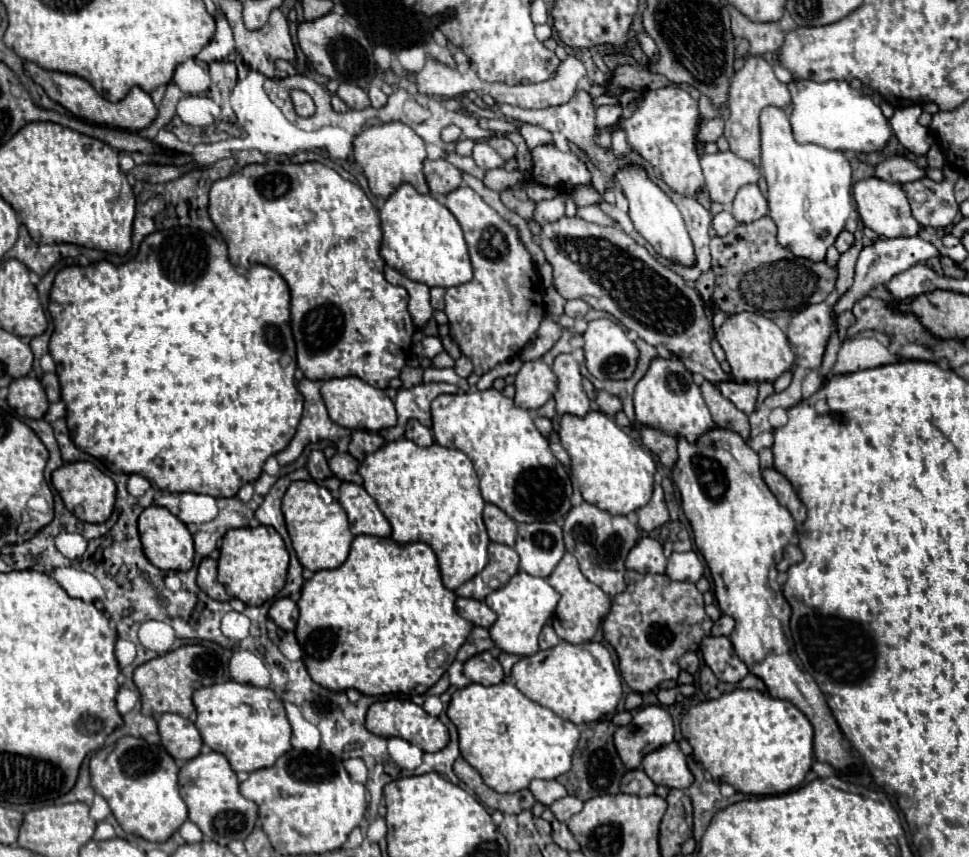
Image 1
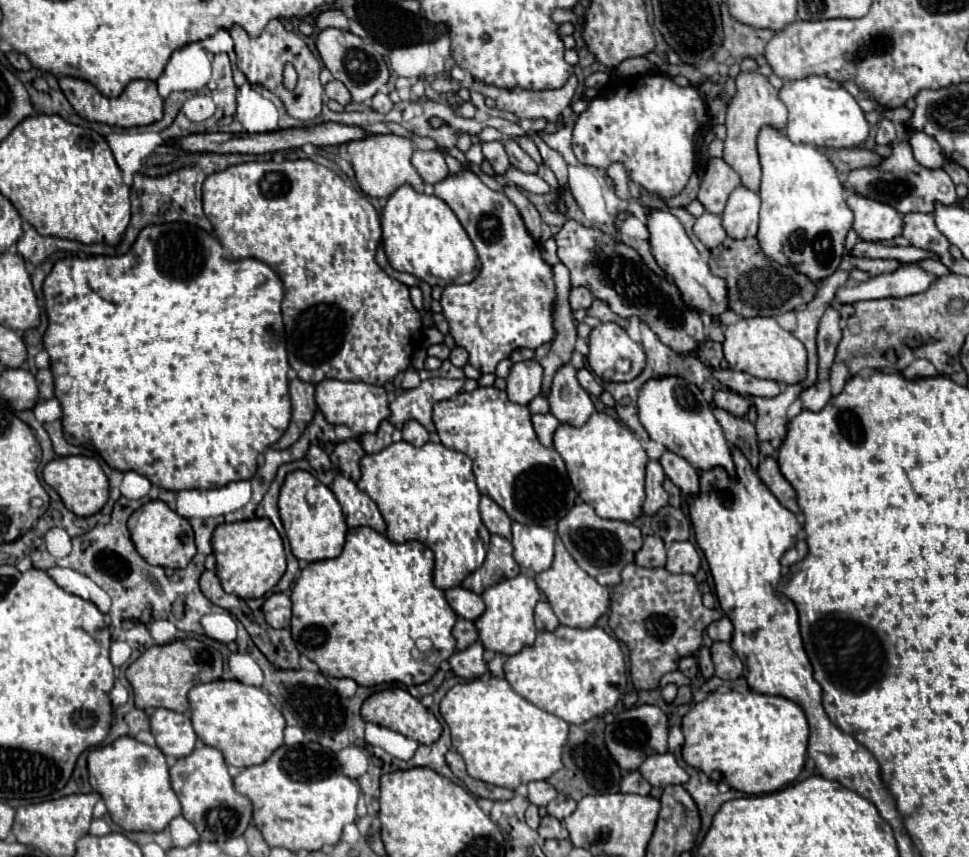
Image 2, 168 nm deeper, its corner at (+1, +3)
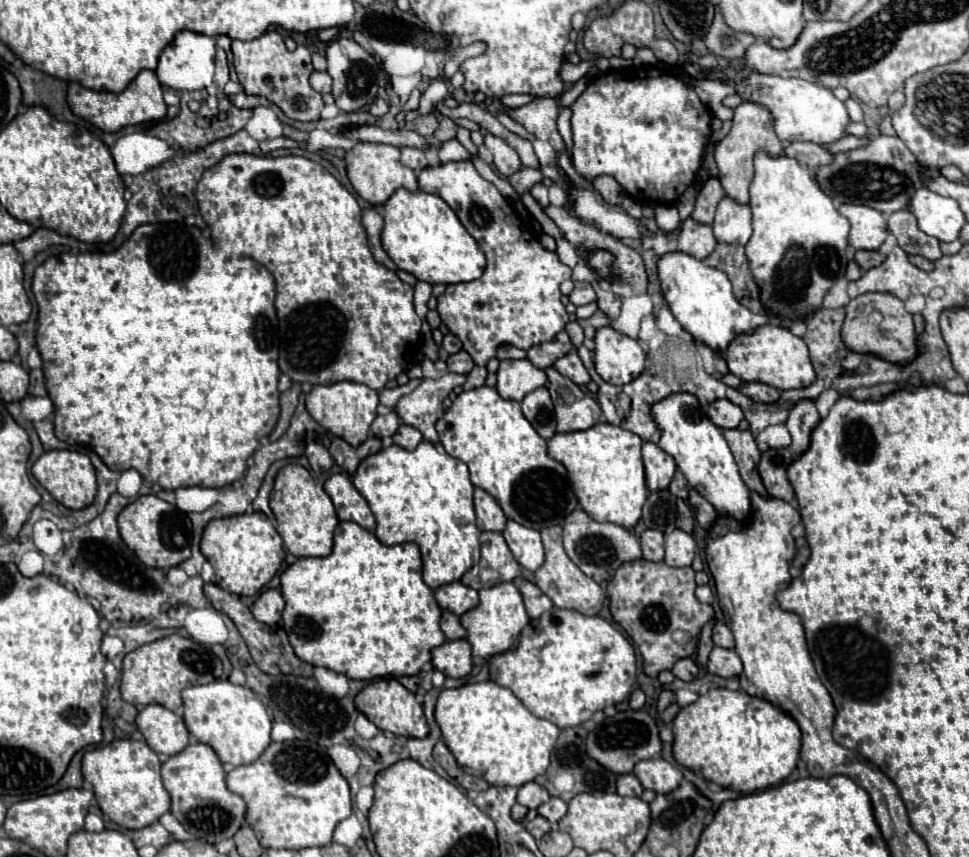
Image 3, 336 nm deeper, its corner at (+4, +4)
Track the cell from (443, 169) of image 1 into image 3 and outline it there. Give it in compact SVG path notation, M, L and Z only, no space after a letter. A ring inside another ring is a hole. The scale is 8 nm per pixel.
M400 148L402 152L402 158L400 162L412 170L422 170L428 166L428 160L426 160L426 152L424 150L418 150L418 148Z

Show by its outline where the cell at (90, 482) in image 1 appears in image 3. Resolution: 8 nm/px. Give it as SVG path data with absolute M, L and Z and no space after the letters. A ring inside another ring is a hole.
M50 450L44 452L34 464L32 464L32 474L34 478L66 508L80 510L92 504L96 496L96 474L90 458L86 454L74 452L74 450Z

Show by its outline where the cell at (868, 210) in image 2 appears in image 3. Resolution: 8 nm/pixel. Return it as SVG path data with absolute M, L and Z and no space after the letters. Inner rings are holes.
M842 204L838 208L842 216L848 218L852 230L850 230L850 246L854 250L878 250L882 242L886 240L886 218L868 206L858 204Z

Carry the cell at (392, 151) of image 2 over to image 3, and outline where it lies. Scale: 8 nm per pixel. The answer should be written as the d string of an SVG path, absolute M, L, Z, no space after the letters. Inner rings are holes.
M356 142L354 148L350 152L346 152L344 160L346 160L346 170L348 170L348 178L352 182L352 188L356 190L356 194L360 198L364 198L366 202L370 202L374 206L384 204L398 188L418 192L416 174L414 174L414 170L400 164L400 148L396 148L396 146Z

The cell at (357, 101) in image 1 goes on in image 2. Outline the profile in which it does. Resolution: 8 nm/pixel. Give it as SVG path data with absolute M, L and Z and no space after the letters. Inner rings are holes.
M333 79L331 83L327 83L327 85L325 85L325 93L327 93L327 97L329 97L329 99L335 99L335 101L337 101L337 103L341 103L343 107L351 103L349 89L347 89L341 81L335 81L335 79Z

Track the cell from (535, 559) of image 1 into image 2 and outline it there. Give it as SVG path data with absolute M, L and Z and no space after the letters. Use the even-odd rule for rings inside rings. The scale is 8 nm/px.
M513 523L511 543L515 547L513 557L521 569L529 573L541 573L551 567L555 531L551 531L549 527Z

